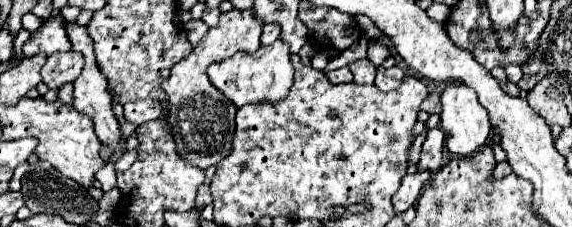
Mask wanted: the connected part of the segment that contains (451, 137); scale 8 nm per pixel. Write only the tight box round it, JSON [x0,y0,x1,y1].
[440,81,490,157]

